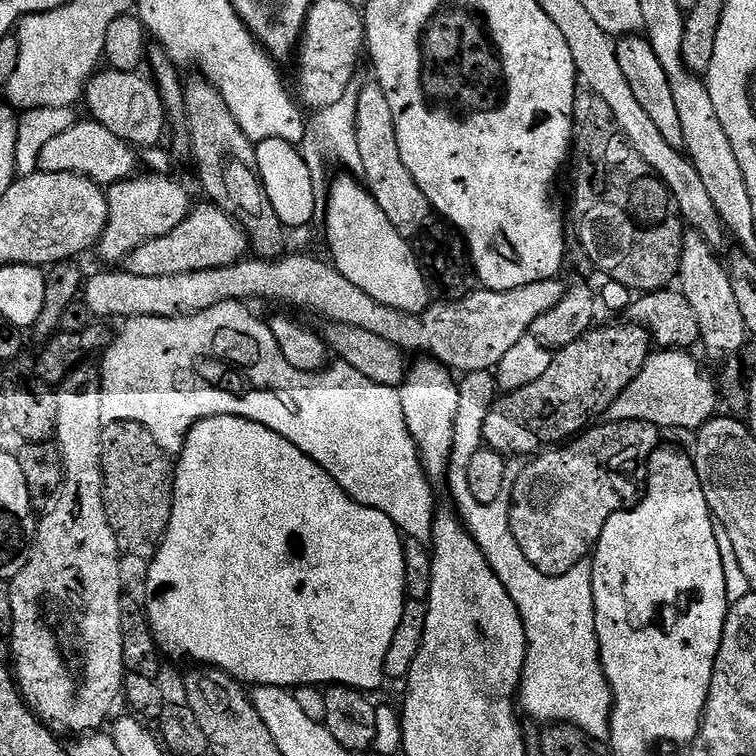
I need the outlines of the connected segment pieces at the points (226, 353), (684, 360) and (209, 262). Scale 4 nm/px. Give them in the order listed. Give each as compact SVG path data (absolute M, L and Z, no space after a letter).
M227 300L218 306L210 306L210 310L202 310L193 316L138 316L129 319L125 323L128 325L121 330L120 337L109 346L108 354L104 358L104 365L99 365L98 368L104 423L113 424L123 420L138 422L142 426L146 426L146 430L150 430L154 442L158 442L158 446L163 450L165 456L176 458L184 449L184 443L192 425L197 424L200 420L215 416L241 416L250 422L258 422L262 426L274 430L274 434L282 434L282 438L286 438L286 442L292 442L302 454L306 454L311 460L318 462L318 466L322 466L322 470L326 470L326 474L330 474L330 478L334 478L334 482L338 482L338 486L343 488L344 493L354 502L382 510L382 514L386 514L386 518L393 520L407 539L431 541L432 517L434 509L437 507L437 505L435 506L436 500L432 497L431 486L428 485L431 484L429 477L424 475L424 468L420 465L420 455L416 452L416 443L410 438L406 418L402 418L399 391L390 386L370 382L370 378L366 378L366 374L358 374L358 370L354 370L354 366L349 364L332 362L319 372L294 370L294 366L290 366L286 362L286 358L280 353L279 346L274 342L271 327L265 321L263 324L248 308L251 307L235 300Z
M656 350L644 363L644 369L638 374L636 381L608 409L606 416L609 421L613 420L645 420L656 425L661 430L667 428L692 428L699 430L708 420L717 415L716 400L718 404L718 388L708 376L700 369L698 361L692 357L693 353L688 350Z
M211 202L203 203L197 208L195 205L189 211L188 217L178 226L174 226L174 230L170 230L170 234L162 234L162 238L147 240L142 246L138 246L138 250L134 250L129 256L124 257L123 271L138 274L138 278L170 278L170 274L190 274L198 270L214 270L222 266L237 264L240 260L245 259L246 253L249 251L248 235L221 208L217 208Z

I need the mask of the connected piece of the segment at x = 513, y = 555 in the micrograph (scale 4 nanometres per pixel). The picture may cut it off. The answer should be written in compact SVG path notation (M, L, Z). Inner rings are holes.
M529 334L511 350L506 350L506 358L502 358L500 365L494 369L494 375L491 371L470 372L463 377L446 483L456 499L455 511L464 521L468 533L475 538L486 562L490 562L494 574L498 574L502 586L506 586L510 598L514 598L514 606L518 606L518 614L524 623L528 649L524 672L520 676L519 703L523 707L525 704L532 716L552 716L548 718L557 724L574 724L593 741L601 742L609 739L612 688L600 661L600 643L594 622L591 559L578 562L578 566L564 576L542 574L528 561L526 554L522 554L508 525L507 513L498 514L497 507L477 504L466 482L470 458L474 458L484 441L482 426L497 398L496 384L501 393L513 392L534 382L534 378L542 378L553 355L553 349L538 346ZM492 376L496 376L496 380Z

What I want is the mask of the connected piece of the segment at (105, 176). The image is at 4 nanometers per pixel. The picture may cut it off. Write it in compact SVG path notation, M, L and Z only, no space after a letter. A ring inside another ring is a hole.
M78 122L64 134L51 139L41 152L39 171L69 172L87 176L101 186L119 184L122 180L131 180L138 172L138 156L133 145L122 138L110 134L106 126L95 122Z

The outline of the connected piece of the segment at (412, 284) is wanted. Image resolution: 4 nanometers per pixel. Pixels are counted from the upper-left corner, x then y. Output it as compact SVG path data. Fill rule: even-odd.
M340 176L337 180L335 177L326 192L331 263L346 279L354 282L358 290L366 290L374 302L382 302L382 306L399 312L423 312L430 303L430 293L413 245L390 226L390 218L382 214L382 206L378 206L367 187L356 180L348 176Z

